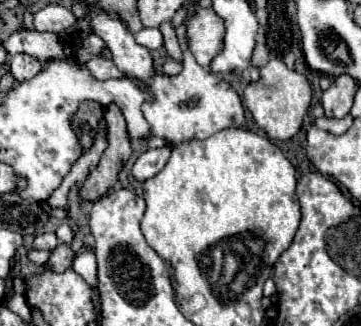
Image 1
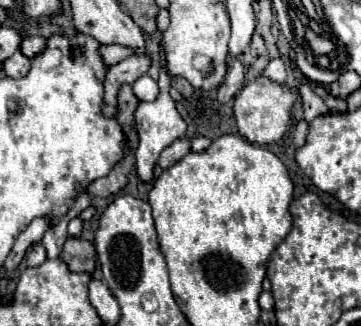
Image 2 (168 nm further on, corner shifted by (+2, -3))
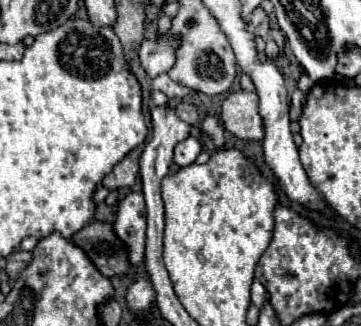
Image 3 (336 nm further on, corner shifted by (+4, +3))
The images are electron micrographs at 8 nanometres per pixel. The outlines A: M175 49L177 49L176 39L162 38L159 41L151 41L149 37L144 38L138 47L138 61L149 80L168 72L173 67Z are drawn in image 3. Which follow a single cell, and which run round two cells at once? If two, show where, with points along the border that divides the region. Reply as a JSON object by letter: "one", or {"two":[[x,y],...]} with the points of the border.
{"A":"one"}

